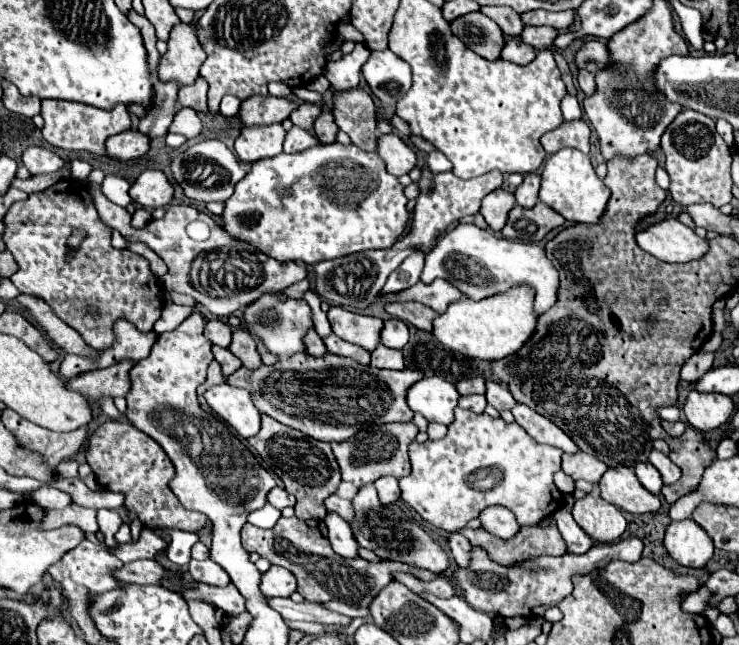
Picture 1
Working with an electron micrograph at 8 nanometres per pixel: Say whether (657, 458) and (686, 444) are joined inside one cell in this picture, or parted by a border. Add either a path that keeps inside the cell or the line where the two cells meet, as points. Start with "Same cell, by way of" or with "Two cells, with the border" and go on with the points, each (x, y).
Two cells, with the border (664, 484), (672, 485), (681, 478), (681, 469), (679, 469), (677, 465), (673, 463), (673, 461), (671, 461), (671, 458), (668, 455)

